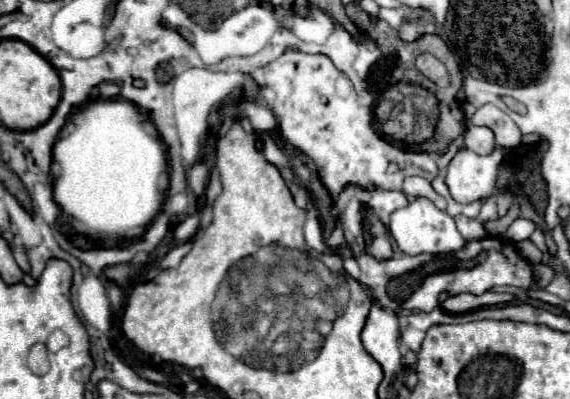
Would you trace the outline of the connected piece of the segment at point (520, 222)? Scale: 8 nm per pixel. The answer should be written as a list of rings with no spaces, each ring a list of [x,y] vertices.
[[[519,216],[519,218],[509,226],[509,230],[503,234],[503,238],[509,238],[509,240],[513,240],[513,242],[521,242],[521,240],[529,238],[529,236],[535,232],[535,228],[537,228],[535,222]]]

